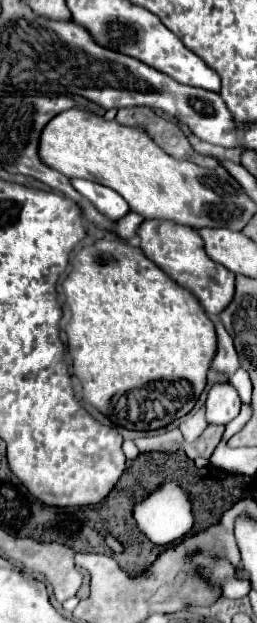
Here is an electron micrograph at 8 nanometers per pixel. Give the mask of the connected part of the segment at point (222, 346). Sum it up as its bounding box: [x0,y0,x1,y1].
[213,320,239,374]

